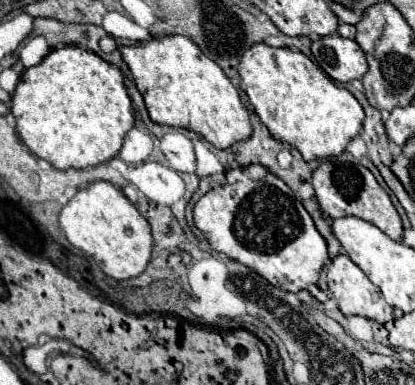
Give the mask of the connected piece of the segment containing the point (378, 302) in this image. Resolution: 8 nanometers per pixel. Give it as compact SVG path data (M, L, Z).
M339 254L331 260L331 264L327 268L327 284L339 304L339 310L345 316L363 316L363 318L369 318L375 322L393 320L393 308L383 300L381 290L363 274L363 270L357 264L353 264L353 260L347 254Z

